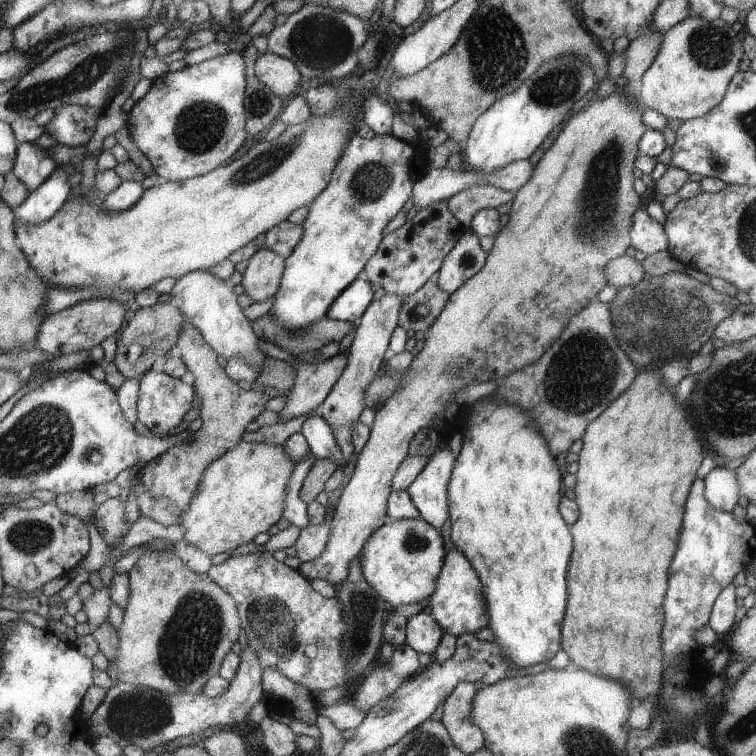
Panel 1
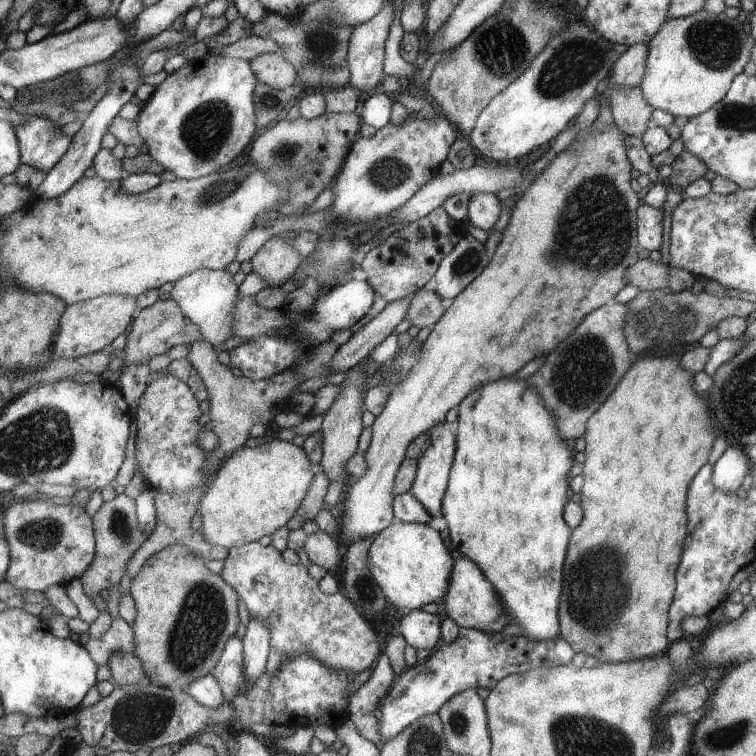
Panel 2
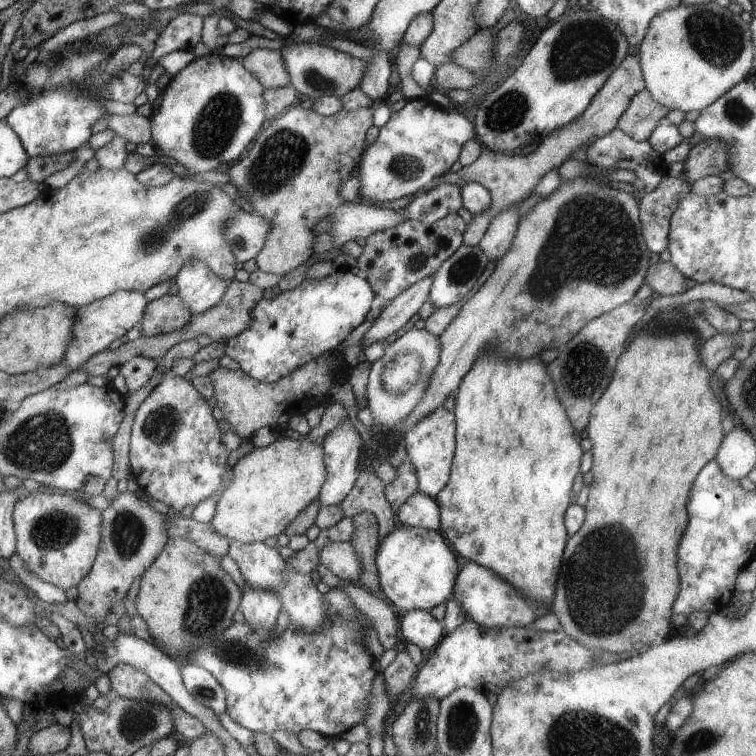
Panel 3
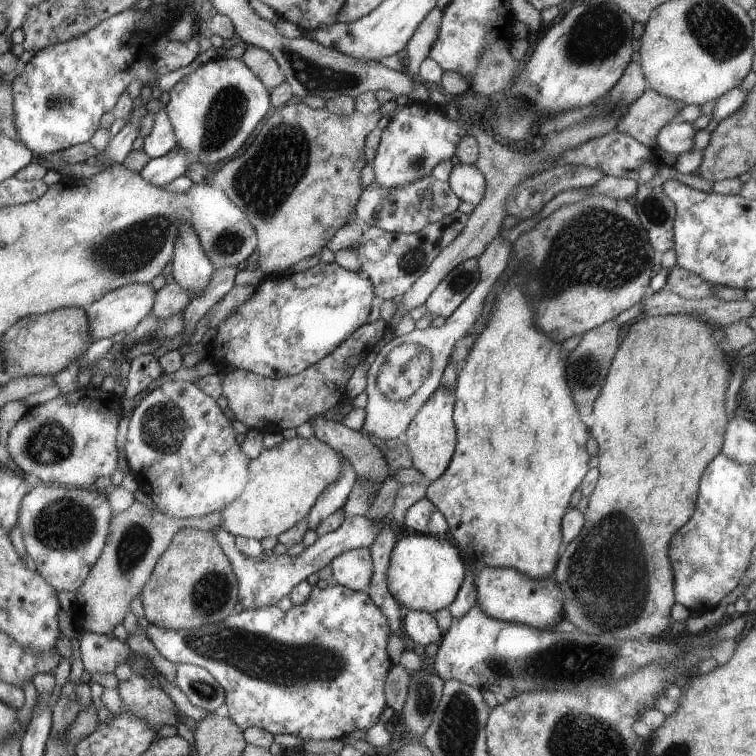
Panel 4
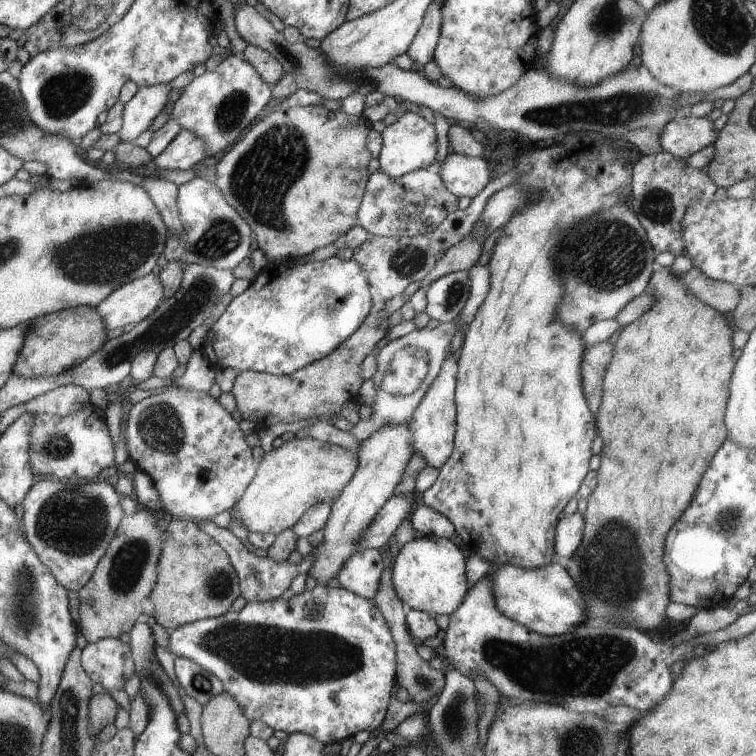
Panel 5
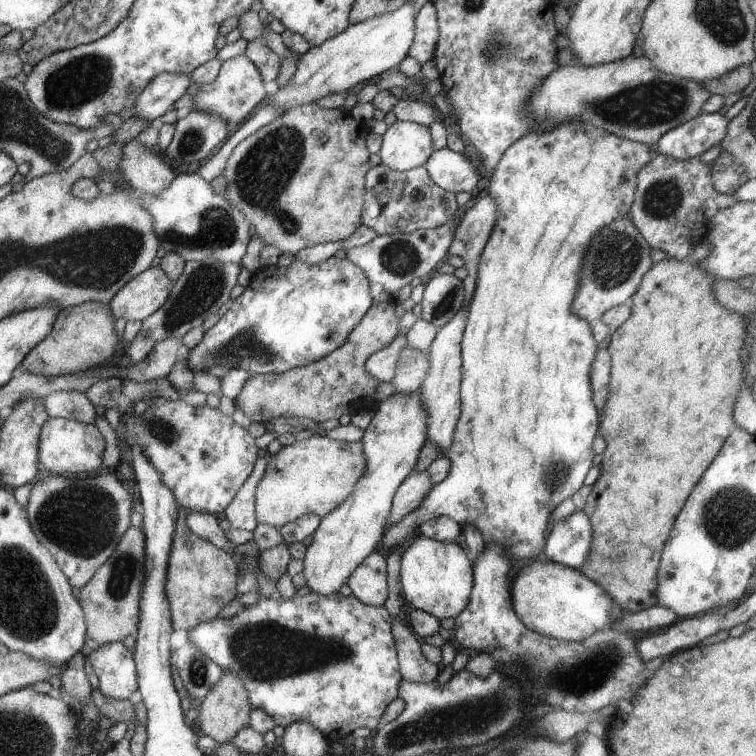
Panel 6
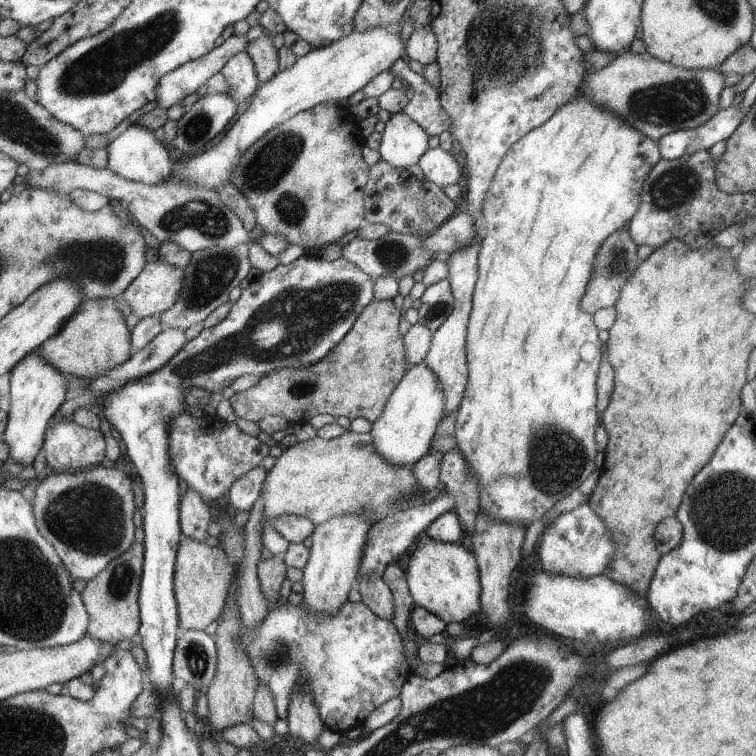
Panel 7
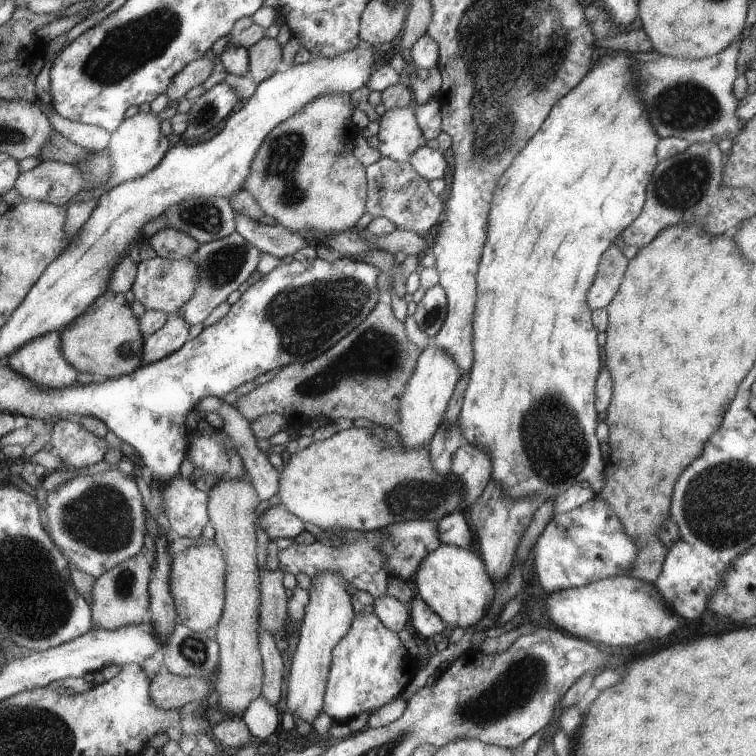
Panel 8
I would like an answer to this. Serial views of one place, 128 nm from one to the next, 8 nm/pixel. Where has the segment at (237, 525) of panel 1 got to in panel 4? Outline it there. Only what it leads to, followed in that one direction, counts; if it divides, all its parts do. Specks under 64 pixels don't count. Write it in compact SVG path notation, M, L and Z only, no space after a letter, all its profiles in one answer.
M295 437L282 444L264 449L260 456L250 460L249 482L245 490L227 508L220 510L220 528L230 532L235 538L277 538L307 518L310 510L320 500L330 485L341 478L342 456L328 443L315 437Z

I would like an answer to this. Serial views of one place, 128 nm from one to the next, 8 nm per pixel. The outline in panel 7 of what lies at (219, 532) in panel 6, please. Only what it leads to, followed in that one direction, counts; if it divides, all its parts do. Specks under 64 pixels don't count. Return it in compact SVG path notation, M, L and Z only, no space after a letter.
M188 489L181 498L181 527L184 537L204 541L208 536L210 508L205 498L194 489Z

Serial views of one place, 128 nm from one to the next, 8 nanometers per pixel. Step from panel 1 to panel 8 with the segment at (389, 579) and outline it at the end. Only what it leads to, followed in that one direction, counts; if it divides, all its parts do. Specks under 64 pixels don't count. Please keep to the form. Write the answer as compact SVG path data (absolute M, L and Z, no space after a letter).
M442 543L434 552L430 552L414 574L413 582L416 597L428 604L428 607L447 625L449 631L455 628L462 628L464 631L476 626L490 610L494 600L494 584L490 580L489 572L484 568L484 562L474 554L458 546Z

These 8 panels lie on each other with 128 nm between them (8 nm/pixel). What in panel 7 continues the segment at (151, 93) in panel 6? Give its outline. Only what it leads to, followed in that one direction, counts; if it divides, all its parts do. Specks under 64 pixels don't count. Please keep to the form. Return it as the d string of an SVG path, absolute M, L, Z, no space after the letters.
M232 35L207 55L187 62L176 70L165 74L158 84L158 107L170 108L181 103L186 96L196 92L230 60L231 56L245 50L246 35Z

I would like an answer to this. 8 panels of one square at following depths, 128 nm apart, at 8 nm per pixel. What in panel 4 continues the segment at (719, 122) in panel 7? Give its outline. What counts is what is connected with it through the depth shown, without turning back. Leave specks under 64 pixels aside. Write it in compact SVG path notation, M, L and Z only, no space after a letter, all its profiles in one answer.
M674 122L666 124L656 138L657 147L663 151L675 154L677 157L682 152L689 152L694 148L694 137L697 131L692 124Z

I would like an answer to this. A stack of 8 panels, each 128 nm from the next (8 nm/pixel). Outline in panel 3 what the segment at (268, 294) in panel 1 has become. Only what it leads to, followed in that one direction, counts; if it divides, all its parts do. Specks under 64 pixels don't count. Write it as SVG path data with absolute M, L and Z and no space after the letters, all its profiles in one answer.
M294 105L278 118L270 120L267 128L257 135L246 158L228 170L231 184L241 198L250 204L254 214L273 221L266 242L255 257L259 270L285 276L313 256L316 234L312 228L347 202L341 195L342 186L358 169L358 162L367 146L365 139L370 126L373 126L373 107L370 106L352 111L343 109L334 115L322 116L312 109L305 110L300 105Z

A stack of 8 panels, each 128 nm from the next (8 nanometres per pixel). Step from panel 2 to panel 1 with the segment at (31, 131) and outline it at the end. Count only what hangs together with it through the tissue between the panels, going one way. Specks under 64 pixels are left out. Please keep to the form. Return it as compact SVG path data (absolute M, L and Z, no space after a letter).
M24 142L18 150L12 173L26 184L31 193L50 178L56 165L52 156L46 156L46 150L34 142Z

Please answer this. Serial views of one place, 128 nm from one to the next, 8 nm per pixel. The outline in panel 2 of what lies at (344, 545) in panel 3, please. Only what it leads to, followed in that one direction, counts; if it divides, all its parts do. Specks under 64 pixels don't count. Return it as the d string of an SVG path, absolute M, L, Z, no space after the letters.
M320 530L307 536L303 548L313 565L322 566L329 573L333 573L340 566L342 554L345 552L338 539Z

